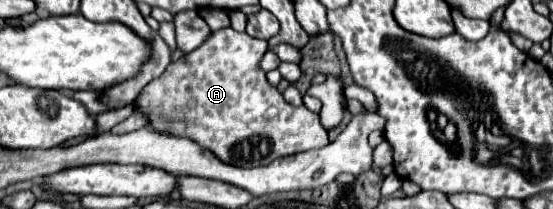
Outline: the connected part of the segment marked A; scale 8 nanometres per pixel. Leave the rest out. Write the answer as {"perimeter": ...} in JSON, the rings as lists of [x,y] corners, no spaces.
{"perimeter":[[[231,26],[215,30],[207,40],[189,54],[183,54],[179,60],[171,62],[167,70],[149,82],[145,90],[133,100],[139,112],[147,114],[149,126],[155,132],[165,132],[171,136],[187,136],[197,142],[201,148],[213,152],[221,162],[241,168],[265,166],[275,158],[323,148],[329,144],[327,130],[323,128],[319,114],[309,112],[305,106],[291,106],[285,102],[283,94],[277,92],[265,78],[265,72],[259,68],[263,54],[267,52],[267,42],[249,36],[247,32],[235,32]]]}

